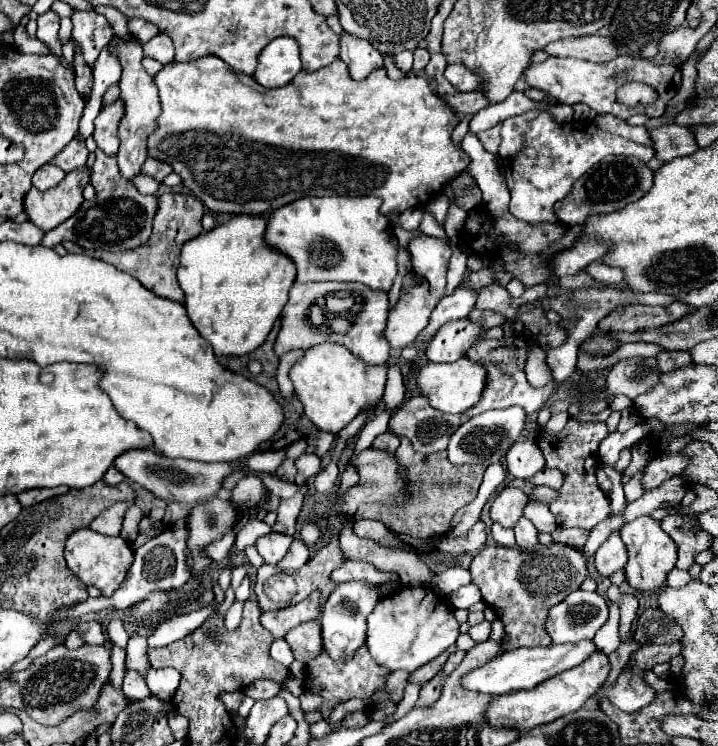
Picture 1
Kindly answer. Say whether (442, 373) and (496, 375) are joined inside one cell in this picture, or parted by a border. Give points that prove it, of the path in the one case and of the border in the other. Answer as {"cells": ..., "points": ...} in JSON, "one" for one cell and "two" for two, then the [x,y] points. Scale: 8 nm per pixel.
{"cells":"two","points":[[464,414],[466,409],[473,408],[475,404],[478,404],[486,382],[485,368],[466,357]]}

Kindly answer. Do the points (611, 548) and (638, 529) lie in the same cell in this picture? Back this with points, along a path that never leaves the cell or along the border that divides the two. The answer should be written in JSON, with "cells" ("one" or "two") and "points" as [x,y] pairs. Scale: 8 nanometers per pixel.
{"cells":"two","points":[[620,535],[622,543],[625,544],[627,555],[627,561],[624,571]]}

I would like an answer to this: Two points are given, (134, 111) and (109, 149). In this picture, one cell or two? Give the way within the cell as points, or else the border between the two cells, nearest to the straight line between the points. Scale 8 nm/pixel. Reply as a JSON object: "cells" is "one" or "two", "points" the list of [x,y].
{"cells":"two","points":[[116,156],[121,145],[121,141],[118,135],[118,125],[122,118],[122,109],[124,108],[123,103],[120,103],[118,101]]}

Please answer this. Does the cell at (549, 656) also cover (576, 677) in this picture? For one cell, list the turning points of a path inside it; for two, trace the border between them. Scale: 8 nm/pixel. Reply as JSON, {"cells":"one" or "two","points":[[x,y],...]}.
{"cells":"two","points":[[528,690],[536,688],[537,684],[542,684],[551,676],[556,676],[558,673],[575,668],[582,661],[585,661],[587,656],[598,651]]}

